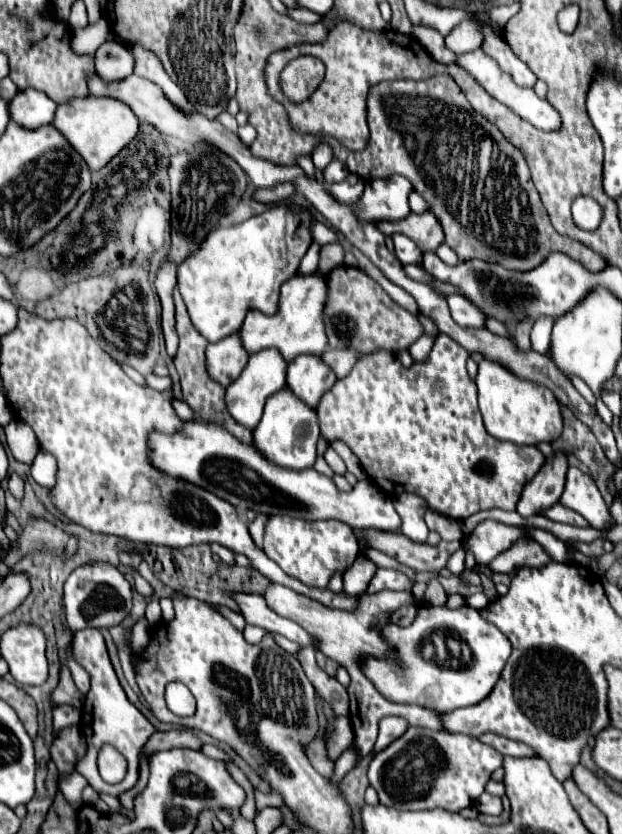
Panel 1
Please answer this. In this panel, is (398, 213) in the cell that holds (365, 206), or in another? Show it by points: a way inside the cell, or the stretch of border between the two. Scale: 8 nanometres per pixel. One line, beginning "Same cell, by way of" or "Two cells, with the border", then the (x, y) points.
Same cell, by way of (392, 214)

